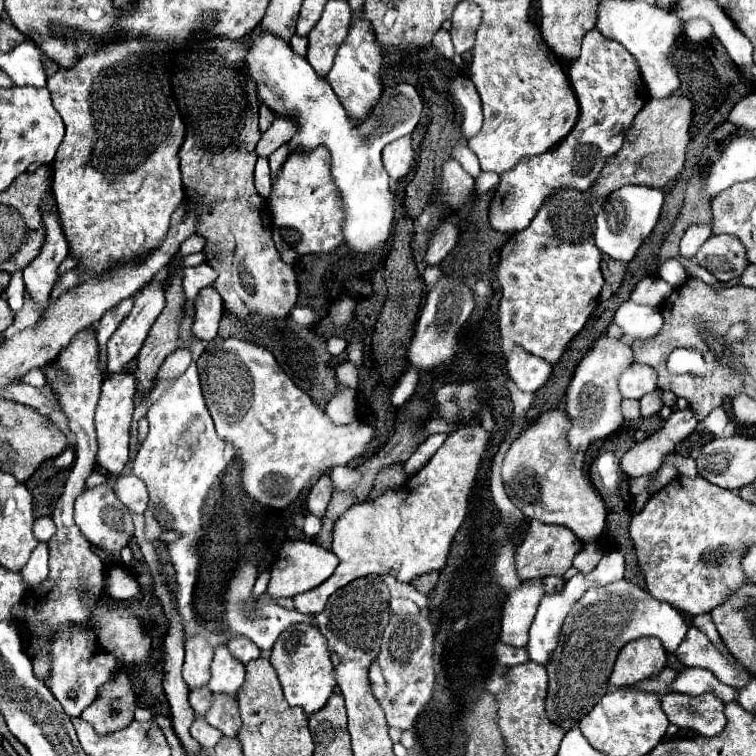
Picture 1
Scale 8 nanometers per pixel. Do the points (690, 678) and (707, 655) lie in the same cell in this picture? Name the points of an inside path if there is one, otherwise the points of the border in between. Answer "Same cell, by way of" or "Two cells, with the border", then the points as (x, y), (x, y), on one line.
Two cells, with the border (686, 668), (699, 668), (709, 670), (711, 671), (711, 673), (713, 673), (713, 675), (715, 675), (715, 677), (721, 683), (734, 687), (738, 690)

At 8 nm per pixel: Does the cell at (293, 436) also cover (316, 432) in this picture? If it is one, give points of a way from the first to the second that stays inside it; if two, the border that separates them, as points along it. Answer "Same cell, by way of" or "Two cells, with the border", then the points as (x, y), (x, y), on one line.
Same cell, by way of (305, 439)

